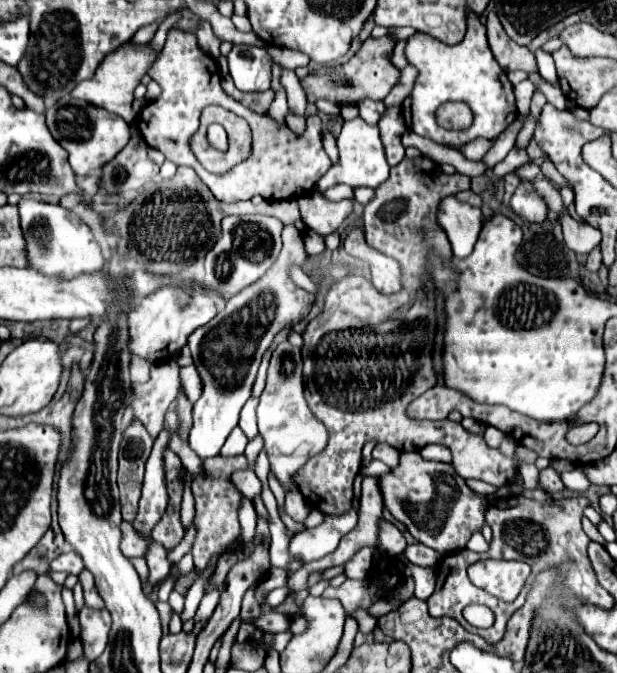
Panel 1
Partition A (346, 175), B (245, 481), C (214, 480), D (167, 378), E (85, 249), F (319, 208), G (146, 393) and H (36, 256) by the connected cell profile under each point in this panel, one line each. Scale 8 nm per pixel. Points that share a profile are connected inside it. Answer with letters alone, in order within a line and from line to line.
A
B
C
D G
E H
F

